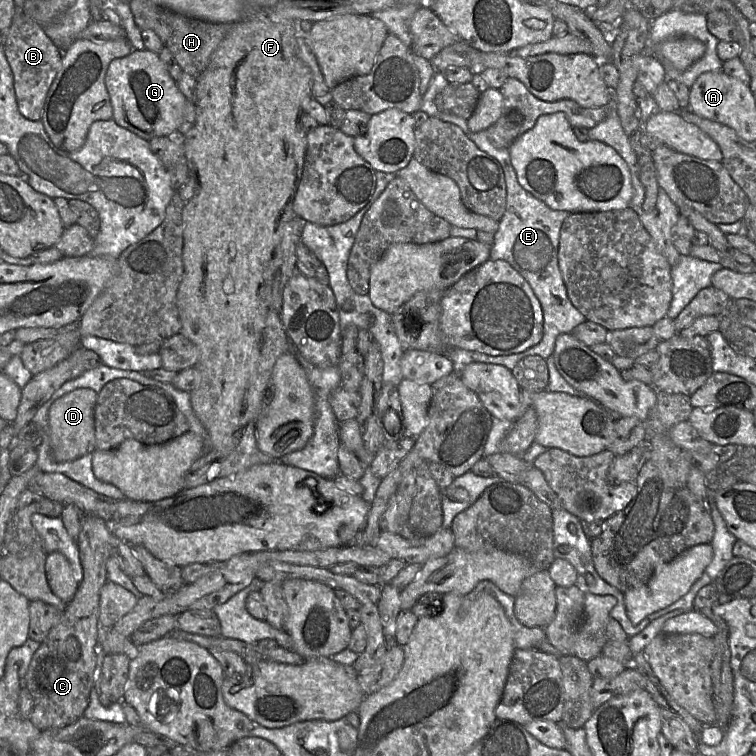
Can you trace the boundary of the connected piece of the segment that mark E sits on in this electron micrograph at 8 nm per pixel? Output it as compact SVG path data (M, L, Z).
M414 52L413 60L419 72L419 90L423 95L420 110L429 117L437 117L445 122L457 125L481 151L494 157L501 164L507 192L506 210L499 221L499 228L494 234L494 242L489 256L491 260L504 260L508 262L529 283L535 296L540 301L543 312L542 340L537 345L523 352L506 356L491 356L480 352L452 348L442 355L446 356L453 363L455 370L470 363L497 364L512 370L520 360L529 355L538 355L546 360L553 354L555 341L559 335L571 333L575 327L586 321L585 316L573 306L568 298L558 263L561 226L571 213L549 208L544 202L534 197L520 185L511 164L509 149L495 147L490 142L485 131L471 132L467 120L454 114L440 111L435 104L435 97L448 86L449 82L443 73L435 70L430 60L418 56Z

